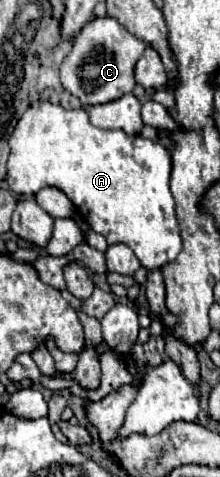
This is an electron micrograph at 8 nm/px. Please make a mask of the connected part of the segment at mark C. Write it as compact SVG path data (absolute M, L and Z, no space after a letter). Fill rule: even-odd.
M94 18L90 20L74 38L74 48L64 58L60 66L62 86L76 96L82 106L88 104L106 104L112 102L136 86L134 66L144 54L146 44L134 38L124 26L120 26L114 18ZM82 58L82 60L78 60Z

